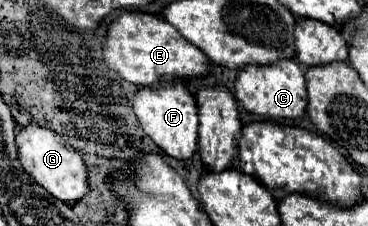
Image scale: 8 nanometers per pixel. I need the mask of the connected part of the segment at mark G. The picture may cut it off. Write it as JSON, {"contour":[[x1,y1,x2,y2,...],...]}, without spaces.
{"contour":[[29,125,17,131,17,147,19,147,19,161,23,169,55,199,59,201,79,201,89,193,87,185,87,165,77,149,73,149,61,135,51,129]]}

